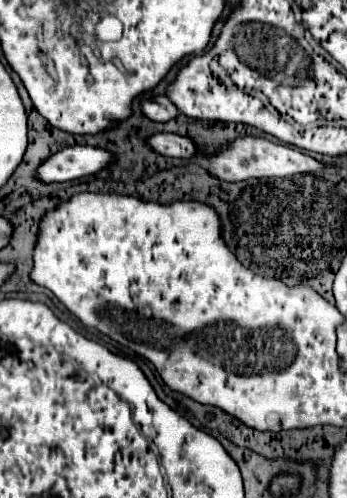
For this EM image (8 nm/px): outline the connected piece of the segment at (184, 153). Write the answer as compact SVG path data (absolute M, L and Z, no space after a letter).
M156 133L154 137L148 139L148 143L162 155L172 157L172 159L194 159L196 157L196 143L192 137L186 135L176 135L176 133Z

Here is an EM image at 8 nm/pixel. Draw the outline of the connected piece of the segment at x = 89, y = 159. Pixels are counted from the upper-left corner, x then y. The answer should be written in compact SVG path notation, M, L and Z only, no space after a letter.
M74 145L58 151L50 159L46 159L38 167L38 177L46 183L52 181L72 181L86 175L96 175L116 161L112 151L90 147L90 145Z

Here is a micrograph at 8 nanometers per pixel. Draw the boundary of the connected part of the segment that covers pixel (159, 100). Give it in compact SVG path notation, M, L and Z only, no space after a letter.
M156 95L156 97L144 99L142 113L146 117L150 117L152 121L170 121L180 115L180 111L176 111L176 105L172 101L168 101L166 95Z

